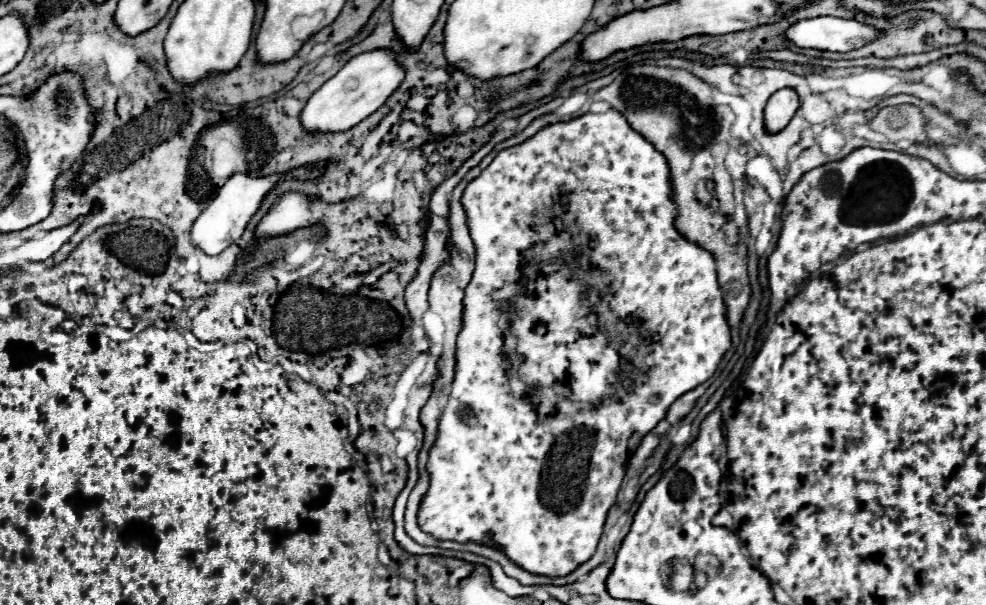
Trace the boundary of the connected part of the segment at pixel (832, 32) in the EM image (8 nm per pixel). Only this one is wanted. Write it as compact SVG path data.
M820 16L820 18L800 20L792 24L786 30L786 38L800 48L850 52L876 40L878 30L874 26L856 20Z

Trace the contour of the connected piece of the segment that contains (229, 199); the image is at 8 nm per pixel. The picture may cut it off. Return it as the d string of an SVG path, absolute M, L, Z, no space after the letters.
M246 174L232 176L224 188L220 188L214 202L200 214L200 218L192 226L192 242L204 250L206 254L220 254L226 246L230 246L234 240L238 240L254 216L254 212L260 208L264 196L278 184L278 176L268 178L250 178Z

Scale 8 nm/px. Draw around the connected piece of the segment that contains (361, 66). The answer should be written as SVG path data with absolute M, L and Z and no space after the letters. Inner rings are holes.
M376 48L372 52L362 52L348 60L334 78L330 78L318 92L312 94L302 110L302 126L310 132L344 132L376 112L402 84L404 76L406 72L396 62L392 50Z

